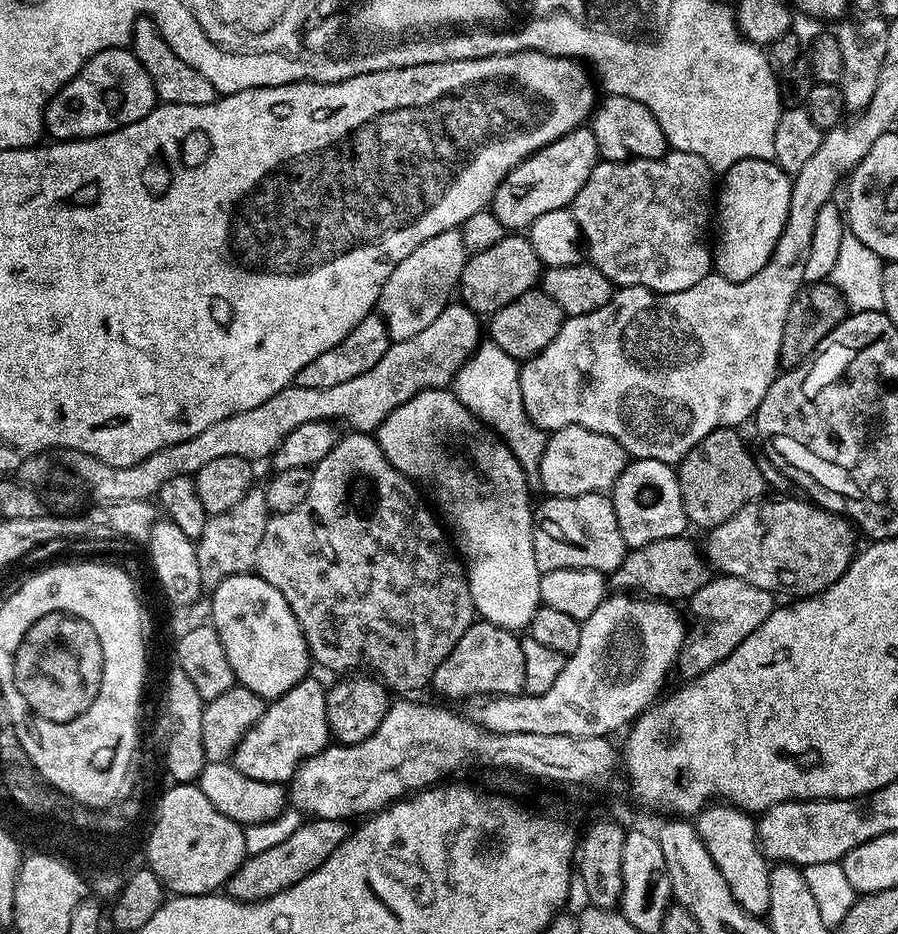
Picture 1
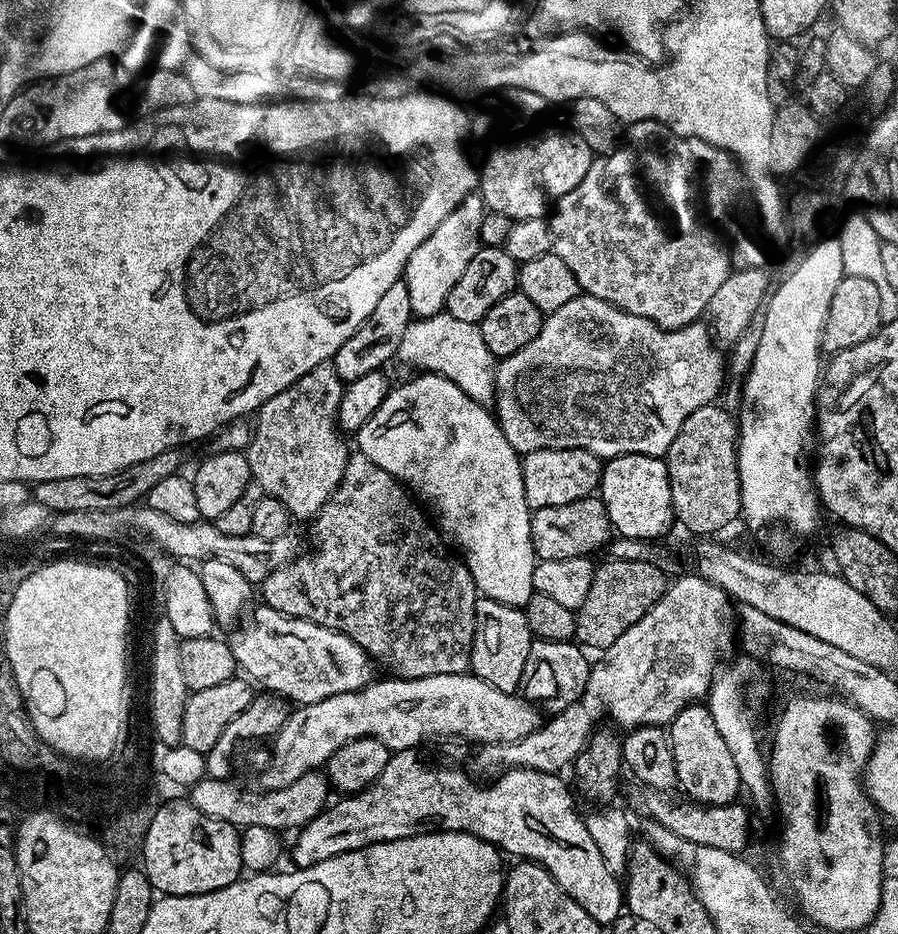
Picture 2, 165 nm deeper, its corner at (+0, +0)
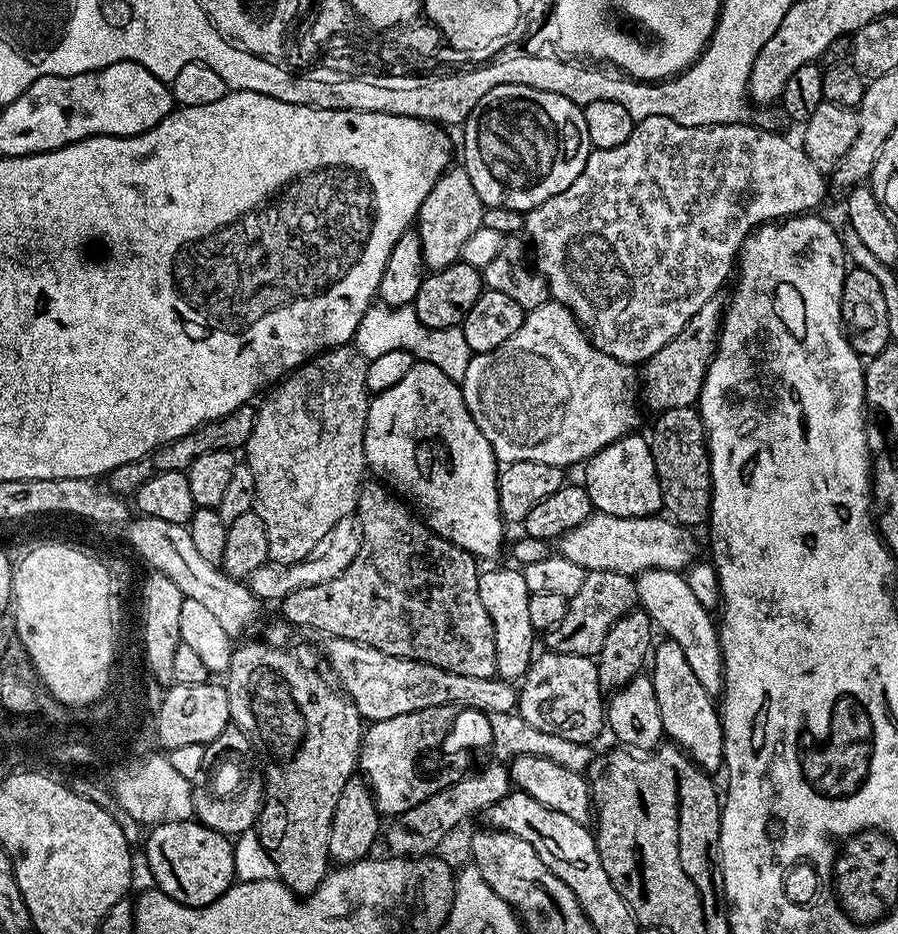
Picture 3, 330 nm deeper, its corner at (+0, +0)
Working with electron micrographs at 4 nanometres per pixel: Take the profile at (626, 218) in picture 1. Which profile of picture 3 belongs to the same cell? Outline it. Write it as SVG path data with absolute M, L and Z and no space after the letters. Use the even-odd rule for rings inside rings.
M651 116L633 127L630 138L626 138L622 146L614 146L610 150L593 150L582 174L578 174L578 178L574 178L574 182L570 182L570 186L562 190L562 194L554 194L554 198L542 202L542 206L527 213L526 236L530 244L532 239L532 244L536 247L534 268L548 283L549 297L565 304L576 315L576 321L588 333L592 345L602 350L602 354L610 354L610 358L623 364L640 366L651 356L658 354L658 350L662 350L662 346L666 346L670 338L678 335L686 326L686 322L690 322L690 318L694 318L694 314L698 314L698 310L702 310L702 306L710 302L710 298L718 295L721 291L719 288L727 282L728 275L729 280L733 275L738 264L740 247L751 232L755 232L761 224L815 213L828 188L830 189L829 177L822 170L818 170L814 162L810 162L804 147L799 143L791 144L786 137L779 136L768 128L755 128L752 122L682 126L670 118Z

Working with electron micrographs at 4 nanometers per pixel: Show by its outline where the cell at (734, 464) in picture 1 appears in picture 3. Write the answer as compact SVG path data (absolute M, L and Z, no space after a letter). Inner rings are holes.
M671 408L659 413L652 424L652 457L654 470L662 490L662 508L676 523L685 526L703 525L712 509L712 475L708 461L708 445L699 411Z

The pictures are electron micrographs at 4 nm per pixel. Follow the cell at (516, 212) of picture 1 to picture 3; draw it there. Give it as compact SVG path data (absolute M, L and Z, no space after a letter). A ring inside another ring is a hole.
M507 84L494 86L490 94L482 94L470 110L462 125L464 131L464 160L462 167L470 174L470 183L478 190L478 198L489 208L518 210L525 214L542 206L554 194L562 194L582 174L589 154L594 150L590 134L586 131L586 118L581 105L546 90L534 90L530 86Z

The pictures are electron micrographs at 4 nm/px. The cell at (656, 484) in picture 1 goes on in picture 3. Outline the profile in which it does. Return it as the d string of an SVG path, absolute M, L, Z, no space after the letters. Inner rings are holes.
M640 434L623 436L610 446L598 450L583 465L583 491L588 493L597 513L616 515L618 518L654 516L662 508L662 490L654 470L652 445Z

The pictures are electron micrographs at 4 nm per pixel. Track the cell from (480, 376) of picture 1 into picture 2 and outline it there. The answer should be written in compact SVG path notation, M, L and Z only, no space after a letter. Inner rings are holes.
M447 314L413 319L406 332L402 334L402 342L398 346L396 356L404 364L409 364L412 368L420 368L416 370L446 377L447 380L458 386L458 390L462 390L474 402L488 406L496 399L496 365L498 360L488 349L486 342L482 342L482 334L477 325L462 322L460 319Z

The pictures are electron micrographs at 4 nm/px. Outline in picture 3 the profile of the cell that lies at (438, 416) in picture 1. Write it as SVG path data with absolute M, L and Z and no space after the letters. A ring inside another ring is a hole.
M423 362L413 363L410 374L406 374L406 378L402 378L402 382L398 382L398 386L390 386L390 390L371 397L368 405L368 421L364 427L364 463L370 469L371 475L373 472L376 475L373 477L379 478L389 489L395 490L401 497L411 501L413 505L421 504L424 507L422 516L428 527L442 538L449 540L454 546L466 550L471 556L475 556L481 561L492 560L503 550L506 525L504 519L499 516L498 461L496 455L494 450L490 450L490 442L486 442L486 434L482 434L482 430L478 430L474 418L470 418L470 410L466 410L461 385L455 380L446 378L446 374L442 374L442 370L438 370L438 366L430 366Z

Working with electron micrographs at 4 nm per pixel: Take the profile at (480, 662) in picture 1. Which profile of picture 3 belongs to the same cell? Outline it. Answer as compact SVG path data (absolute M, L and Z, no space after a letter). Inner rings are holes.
M519 567L517 568L492 568L489 572L486 570L480 572L478 578L478 598L482 598L482 606L486 606L486 614L490 614L490 622L494 626L494 654L496 655L496 676L502 680L510 680L513 682L523 681L524 676L528 673L528 667L532 665L534 659L534 651L532 647L538 644L538 634L534 630L534 626L530 626L530 598L528 597L529 591L526 586L526 578L523 571Z

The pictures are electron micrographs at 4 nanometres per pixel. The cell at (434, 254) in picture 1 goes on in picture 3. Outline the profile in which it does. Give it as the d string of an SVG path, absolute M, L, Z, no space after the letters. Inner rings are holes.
M452 166L440 175L434 190L426 194L418 217L425 269L439 270L460 260L460 251L462 246L466 246L466 238L470 238L470 234L474 234L474 230L482 226L485 207L478 198L478 190L474 190L474 185L470 183L470 174L466 174L464 167Z

